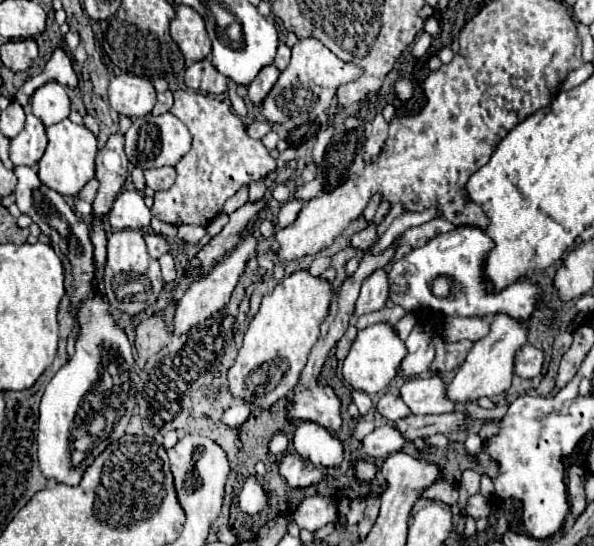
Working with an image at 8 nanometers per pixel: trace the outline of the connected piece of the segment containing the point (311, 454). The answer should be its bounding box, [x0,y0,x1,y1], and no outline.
[294,421,344,467]

